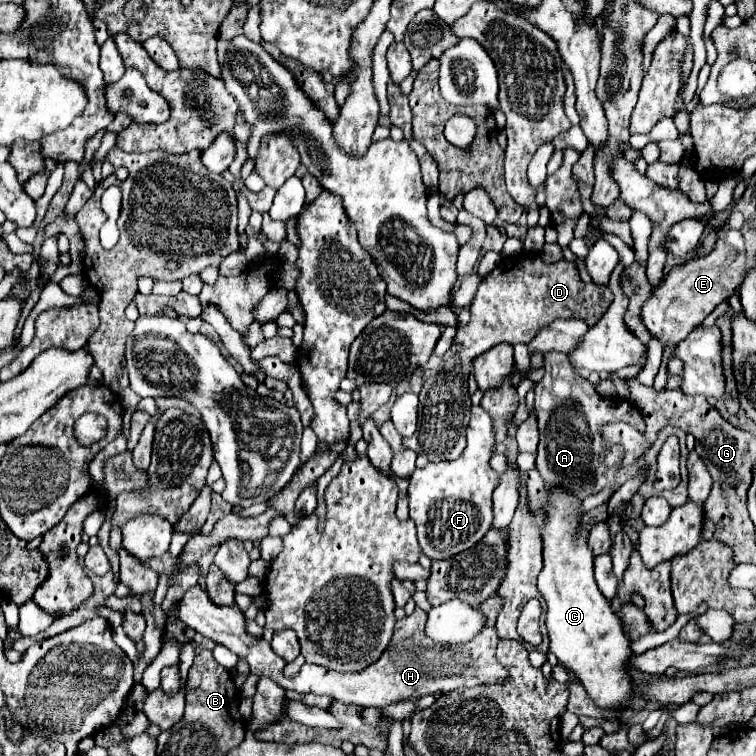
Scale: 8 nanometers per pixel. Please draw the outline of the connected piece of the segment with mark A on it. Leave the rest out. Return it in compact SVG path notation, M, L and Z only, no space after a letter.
M561 352L545 354L545 374L535 384L535 414L537 414L537 420L539 420L539 432L541 432L541 442L539 442L539 450L537 450L535 468L539 470L539 474L543 476L547 486L561 484L561 486L573 490L575 496L585 500L587 496L599 492L599 488L605 488L605 486L611 486L611 484L621 486L623 482L633 478L643 464L651 466L651 462L657 460L657 454L659 454L663 442L669 436L677 436L680 444L681 484L677 488L673 488L673 490L659 492L659 490L653 490L653 478L651 478L651 480L647 480L641 486L639 492L645 498L663 494L673 508L687 502L686 463L689 453L686 447L687 433L679 430L679 428L673 428L673 426L663 428L659 432L657 442L651 446L651 450L647 450L631 466L619 468L617 462L613 462L607 454L601 456L601 434L599 434L599 428L603 424L607 424L607 422L629 422L639 432L645 432L643 416L631 402L627 402L623 398L609 398L609 400L601 398L597 394L597 390L591 386L589 380L577 378L573 374L573 366L569 364L569 358L565 354L561 354Z

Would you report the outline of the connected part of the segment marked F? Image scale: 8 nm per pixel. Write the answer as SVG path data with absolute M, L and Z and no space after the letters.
M473 406L471 408L471 420L467 428L467 448L465 452L451 462L439 462L439 464L427 464L425 468L417 468L413 476L409 478L409 510L411 510L411 520L417 526L417 538L421 552L431 558L431 560L443 560L449 556L455 556L463 550L469 550L477 540L489 532L491 522L493 522L493 508L491 508L491 494L499 484L499 474L489 466L489 460L493 456L493 446L495 446L495 430L491 416L481 408Z

